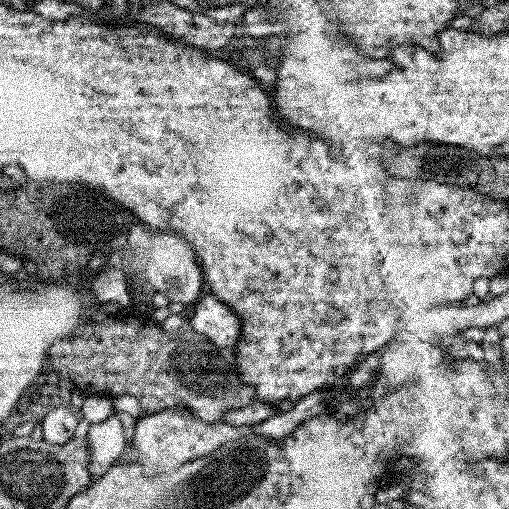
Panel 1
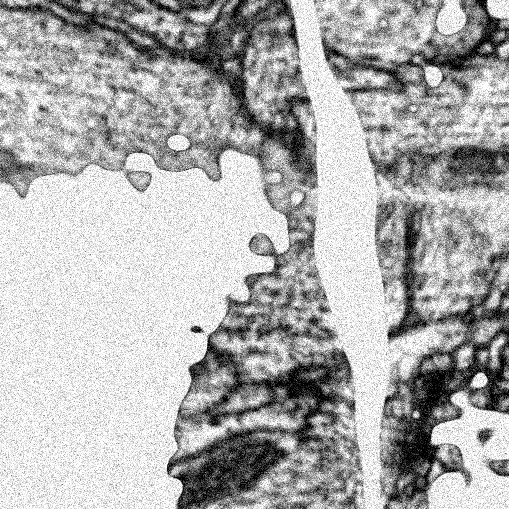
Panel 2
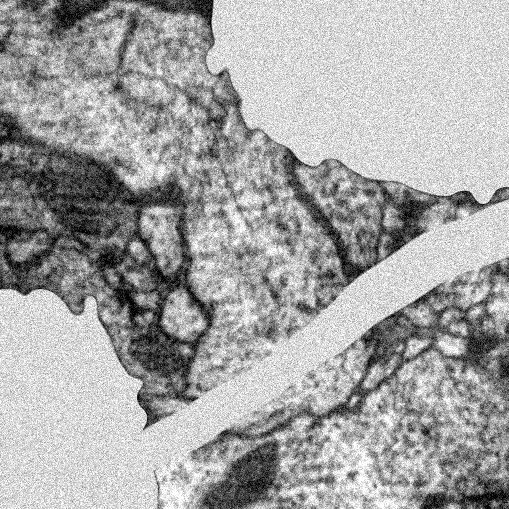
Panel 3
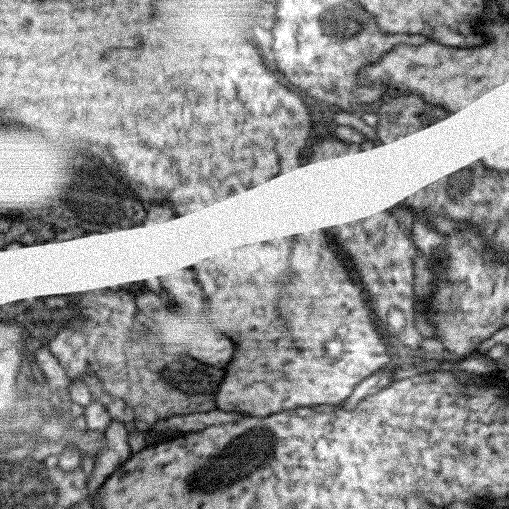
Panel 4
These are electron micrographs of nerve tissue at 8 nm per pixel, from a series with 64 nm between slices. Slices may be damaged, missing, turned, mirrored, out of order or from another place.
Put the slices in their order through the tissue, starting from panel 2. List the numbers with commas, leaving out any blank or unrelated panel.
2, 1, 4, 3

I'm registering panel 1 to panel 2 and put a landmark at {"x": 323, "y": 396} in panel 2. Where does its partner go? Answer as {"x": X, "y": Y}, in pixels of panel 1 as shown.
{"x": 317, "y": 413}

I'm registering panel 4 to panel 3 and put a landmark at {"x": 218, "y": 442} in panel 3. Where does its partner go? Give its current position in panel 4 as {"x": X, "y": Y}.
{"x": 220, "y": 423}

